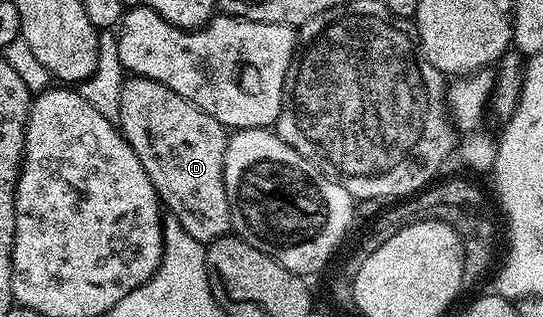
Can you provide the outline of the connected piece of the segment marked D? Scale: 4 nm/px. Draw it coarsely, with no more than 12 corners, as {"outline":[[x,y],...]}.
{"outline":[[130,75],[119,127],[191,238],[230,235],[226,128]]}

